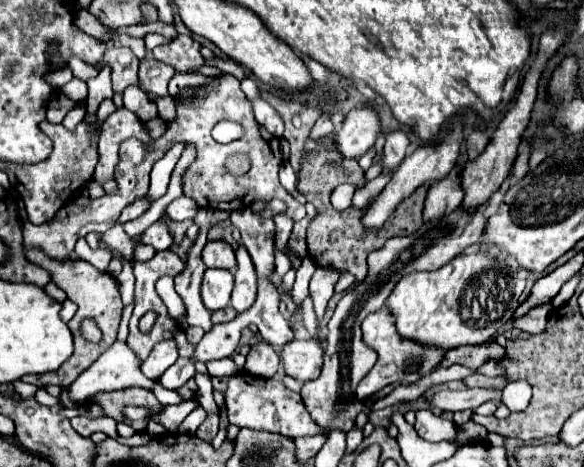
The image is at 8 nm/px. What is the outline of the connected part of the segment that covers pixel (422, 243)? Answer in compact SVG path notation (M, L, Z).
M480 207L476 213L464 213L462 209L456 209L448 217L436 219L432 223L424 223L416 233L408 237L392 237L386 241L386 245L380 251L372 251L370 255L370 267L368 275L362 283L346 291L346 295L340 299L330 323L326 325L326 351L324 351L324 367L318 379L306 381L302 385L302 401L312 419L320 423L326 429L342 429L350 431L354 427L354 419L360 411L366 411L362 401L356 399L356 387L360 379L374 367L376 353L370 347L364 347L362 343L362 331L360 323L366 315L376 313L384 307L388 295L392 293L398 279L412 271L434 271L452 261L454 257L462 255L464 249L476 245L480 241L482 229L484 229L486 217L484 207Z

